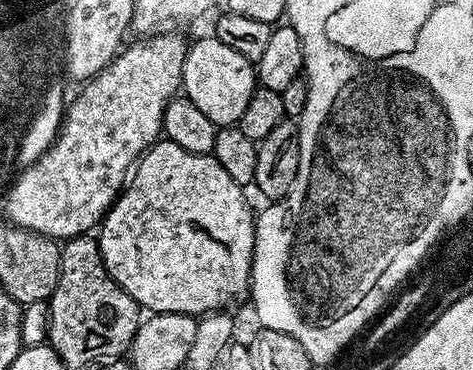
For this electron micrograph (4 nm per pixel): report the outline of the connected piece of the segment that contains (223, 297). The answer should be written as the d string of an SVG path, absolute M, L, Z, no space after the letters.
M158 140L137 159L131 177L126 181L121 195L113 201L113 207L107 211L99 223L99 241L101 244L101 259L107 268L107 272L131 296L137 301L138 307L155 314L191 314L204 316L214 312L224 311L229 308L236 298L246 297L251 286L253 272L253 231L255 229L254 211L249 211L249 202L245 199L246 191L231 176L227 176L223 164L215 160L212 154L192 154L187 148L179 148L179 144L168 140Z

